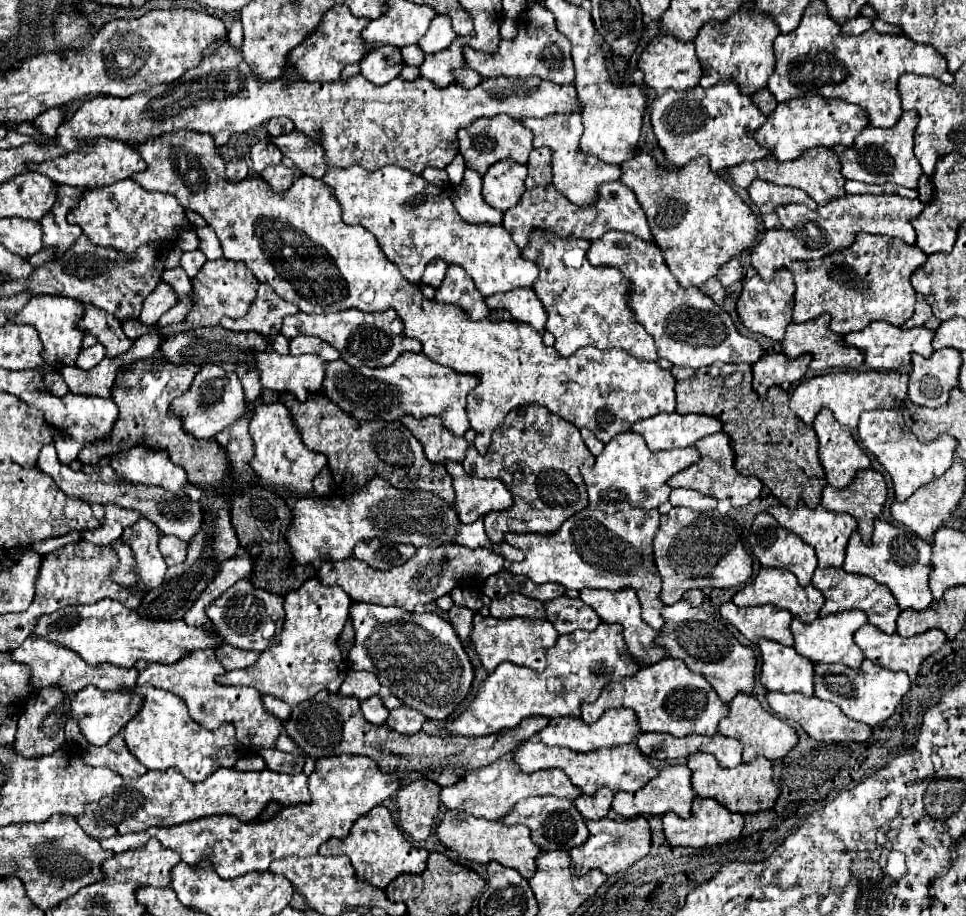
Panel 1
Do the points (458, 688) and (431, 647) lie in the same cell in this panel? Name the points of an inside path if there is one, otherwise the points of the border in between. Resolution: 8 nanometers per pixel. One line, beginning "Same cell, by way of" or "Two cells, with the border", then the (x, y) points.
Same cell, by way of (443, 664)

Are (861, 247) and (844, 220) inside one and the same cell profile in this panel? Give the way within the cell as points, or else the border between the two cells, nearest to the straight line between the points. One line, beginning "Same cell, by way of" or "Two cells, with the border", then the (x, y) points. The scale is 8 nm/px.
Two cells, with the border (806, 261), (820, 259), (834, 253), (836, 250), (847, 248), (854, 241), (857, 233), (887, 235), (887, 237), (904, 241), (906, 244), (915, 245)

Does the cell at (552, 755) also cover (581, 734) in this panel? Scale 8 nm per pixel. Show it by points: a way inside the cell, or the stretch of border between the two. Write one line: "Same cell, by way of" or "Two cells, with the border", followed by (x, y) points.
Two cells, with the border (535, 737), (538, 737), (538, 740), (541, 740), (546, 746), (563, 746), (585, 753), (602, 748), (615, 748), (634, 742)

